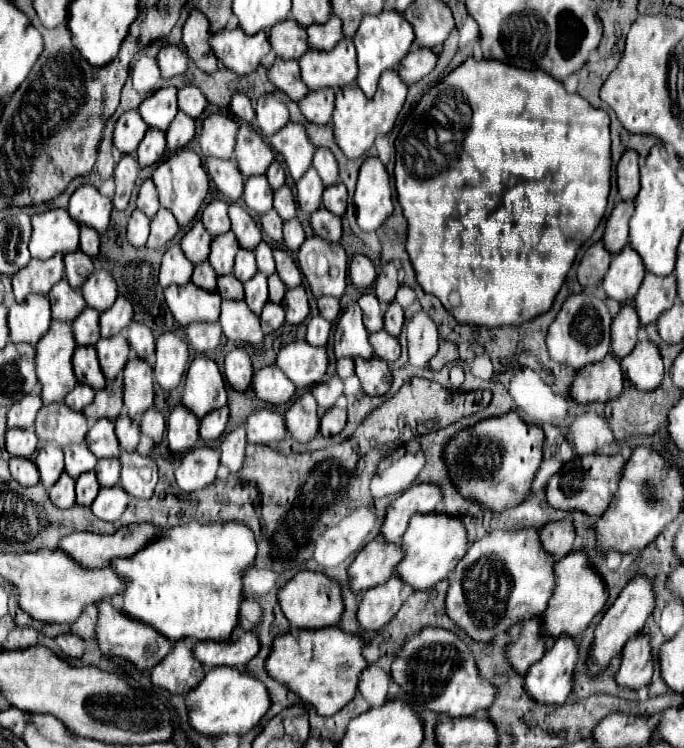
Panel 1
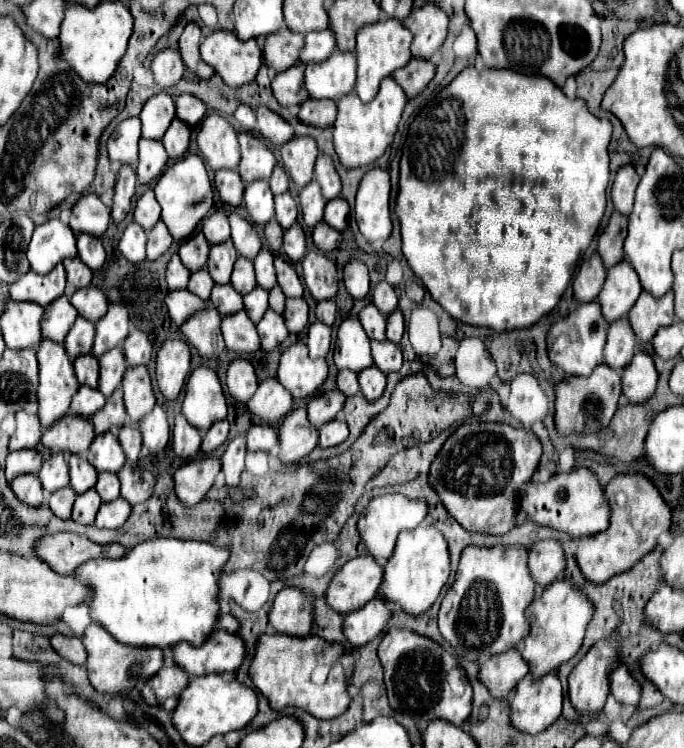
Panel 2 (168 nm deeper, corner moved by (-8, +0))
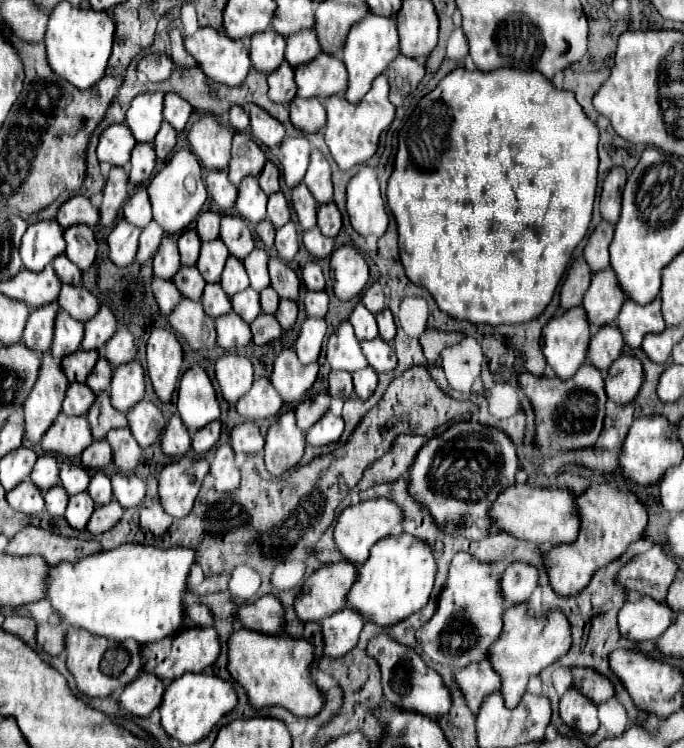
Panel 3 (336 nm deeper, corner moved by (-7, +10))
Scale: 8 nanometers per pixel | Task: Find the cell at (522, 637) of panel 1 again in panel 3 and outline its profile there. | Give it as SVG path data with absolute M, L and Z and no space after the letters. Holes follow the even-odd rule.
M488 659L482 661L474 661L472 665L464 667L462 671L454 673L460 689L464 691L464 697L472 709L472 713L478 713L482 701L500 689L502 685L502 677L500 673L494 671L492 663Z

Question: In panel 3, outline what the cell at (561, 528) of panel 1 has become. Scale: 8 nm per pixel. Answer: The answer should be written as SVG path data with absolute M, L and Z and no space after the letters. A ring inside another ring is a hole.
M514 561L502 575L502 591L508 605L524 603L538 587L538 569L526 561Z

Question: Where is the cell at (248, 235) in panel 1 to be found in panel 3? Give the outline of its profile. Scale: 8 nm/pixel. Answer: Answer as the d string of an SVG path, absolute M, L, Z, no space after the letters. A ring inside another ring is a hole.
M224 215L220 225L220 239L228 245L230 255L246 259L246 255L256 247L250 225L238 215Z

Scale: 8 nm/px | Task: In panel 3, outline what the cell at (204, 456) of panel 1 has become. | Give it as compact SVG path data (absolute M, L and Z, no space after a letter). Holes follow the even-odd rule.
M182 457L166 465L158 477L160 499L172 517L186 517L200 491L204 475L210 471L208 459Z

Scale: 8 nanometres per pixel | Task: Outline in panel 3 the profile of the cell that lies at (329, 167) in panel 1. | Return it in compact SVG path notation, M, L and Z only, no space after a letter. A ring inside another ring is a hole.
M314 149L312 159L304 177L304 183L312 191L318 203L332 201L332 171L328 159L322 155L322 151Z

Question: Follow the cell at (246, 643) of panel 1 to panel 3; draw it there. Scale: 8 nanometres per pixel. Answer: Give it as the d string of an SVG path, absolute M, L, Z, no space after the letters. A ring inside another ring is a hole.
M188 627L180 631L176 637L166 637L164 641L156 641L152 645L144 645L144 669L152 671L164 683L174 681L184 673L204 673L212 669L220 657L220 637L214 627Z

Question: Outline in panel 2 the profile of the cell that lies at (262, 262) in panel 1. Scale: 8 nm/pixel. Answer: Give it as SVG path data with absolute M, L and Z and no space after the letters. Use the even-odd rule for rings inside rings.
M263 247L263 249L259 251L259 255L255 257L253 265L255 265L257 285L263 287L265 291L273 289L275 283L277 283L277 281L275 281L275 269L273 269L273 253L271 253L267 247Z

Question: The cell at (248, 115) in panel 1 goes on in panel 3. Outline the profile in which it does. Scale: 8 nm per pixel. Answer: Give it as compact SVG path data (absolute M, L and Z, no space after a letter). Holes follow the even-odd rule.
M232 105L232 109L230 109L230 123L232 123L232 127L236 131L246 131L250 127L250 117L244 111L242 105Z

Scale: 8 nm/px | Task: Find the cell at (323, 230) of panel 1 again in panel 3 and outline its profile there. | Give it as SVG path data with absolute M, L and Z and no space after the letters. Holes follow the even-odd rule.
M312 227L312 229L304 231L304 245L314 257L326 257L334 249L334 239L322 235L322 231L318 227Z

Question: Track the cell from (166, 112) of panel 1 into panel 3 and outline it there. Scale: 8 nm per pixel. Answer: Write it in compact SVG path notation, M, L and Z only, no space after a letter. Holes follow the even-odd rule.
M152 91L138 95L128 113L126 113L126 125L132 129L132 135L140 143L150 143L154 141L164 117L164 93L162 91Z

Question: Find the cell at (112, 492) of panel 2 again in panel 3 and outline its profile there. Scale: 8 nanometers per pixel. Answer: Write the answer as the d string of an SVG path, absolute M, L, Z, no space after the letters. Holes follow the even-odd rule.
M102 471L94 473L92 479L90 479L90 485L88 485L88 493L96 501L96 505L104 505L104 503L112 501L114 493L112 493L110 477L106 473L102 473Z

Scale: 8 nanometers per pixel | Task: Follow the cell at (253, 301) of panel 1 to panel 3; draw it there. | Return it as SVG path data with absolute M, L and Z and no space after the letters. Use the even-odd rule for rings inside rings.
M244 289L242 293L236 293L232 297L232 309L244 317L246 323L252 323L256 319L256 315L262 313L260 309L260 293L254 291L254 289Z

